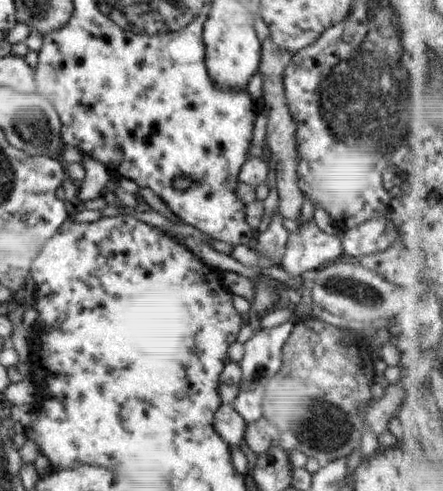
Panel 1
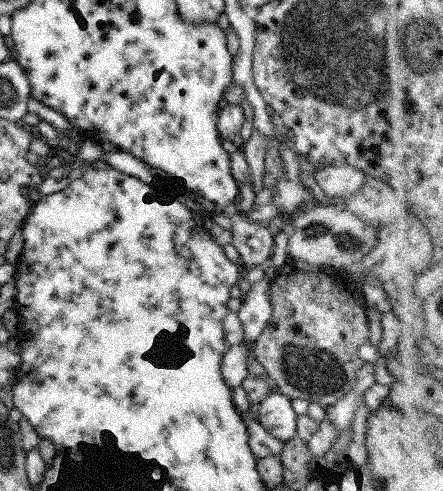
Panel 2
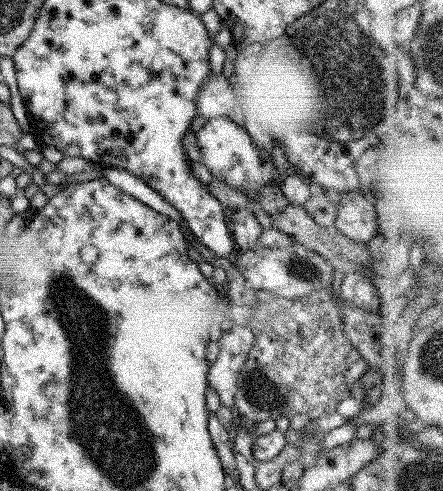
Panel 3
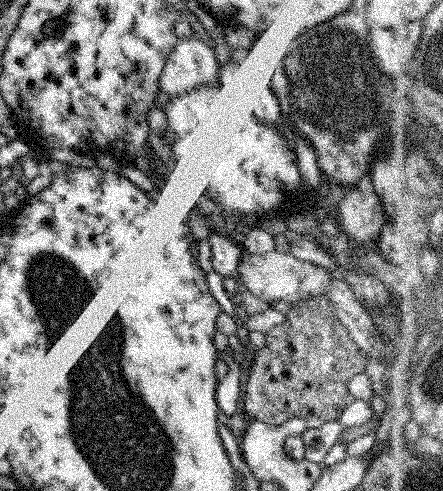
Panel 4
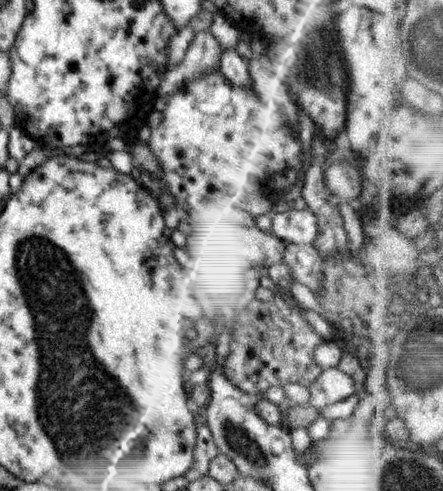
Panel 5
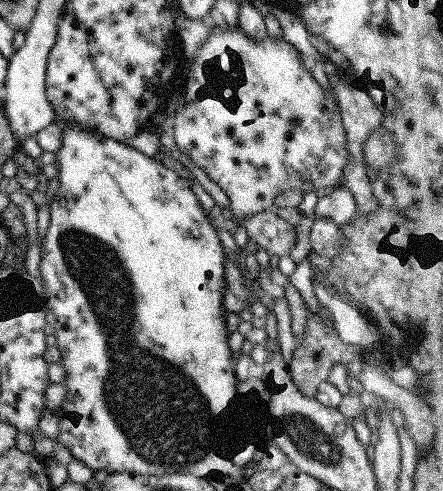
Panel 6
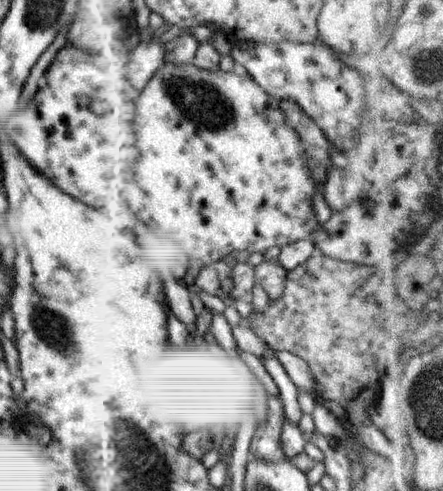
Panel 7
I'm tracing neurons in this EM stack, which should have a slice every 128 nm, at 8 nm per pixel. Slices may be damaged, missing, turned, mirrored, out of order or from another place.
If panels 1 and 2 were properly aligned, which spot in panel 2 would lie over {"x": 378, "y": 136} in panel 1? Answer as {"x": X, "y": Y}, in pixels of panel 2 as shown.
{"x": 356, "y": 80}

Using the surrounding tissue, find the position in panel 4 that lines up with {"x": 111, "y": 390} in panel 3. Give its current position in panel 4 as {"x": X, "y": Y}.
{"x": 122, "y": 398}

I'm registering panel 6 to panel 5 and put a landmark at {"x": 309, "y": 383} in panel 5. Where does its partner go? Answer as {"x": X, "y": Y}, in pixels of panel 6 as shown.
{"x": 367, "y": 365}

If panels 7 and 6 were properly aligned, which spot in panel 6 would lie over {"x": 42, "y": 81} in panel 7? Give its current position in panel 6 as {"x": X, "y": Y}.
{"x": 79, "y": 16}

